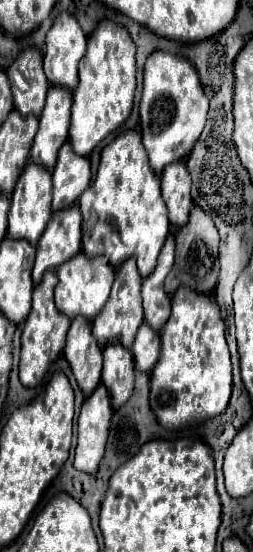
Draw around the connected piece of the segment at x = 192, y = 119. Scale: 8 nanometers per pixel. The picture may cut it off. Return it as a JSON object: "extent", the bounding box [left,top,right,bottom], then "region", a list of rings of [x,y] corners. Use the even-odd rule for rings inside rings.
{"extent":[140,51,208,175],"region":[[[154,51],[146,59],[144,67],[144,91],[140,99],[140,129],[142,143],[150,157],[150,167],[156,175],[164,171],[166,165],[186,159],[198,141],[208,113],[208,97],[202,91],[200,77],[192,63],[184,57]]]}

